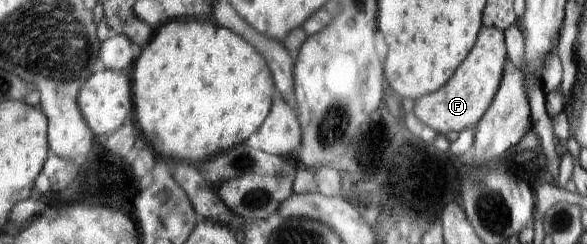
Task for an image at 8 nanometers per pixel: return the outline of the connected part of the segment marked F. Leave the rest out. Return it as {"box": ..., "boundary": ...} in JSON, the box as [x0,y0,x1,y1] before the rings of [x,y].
{"box":[412,26,507,134],"boundary":[[[483,26],[473,49],[455,70],[453,77],[441,89],[415,99],[412,109],[415,117],[437,134],[462,132],[465,128],[477,124],[499,89],[507,57],[504,31]]]}

